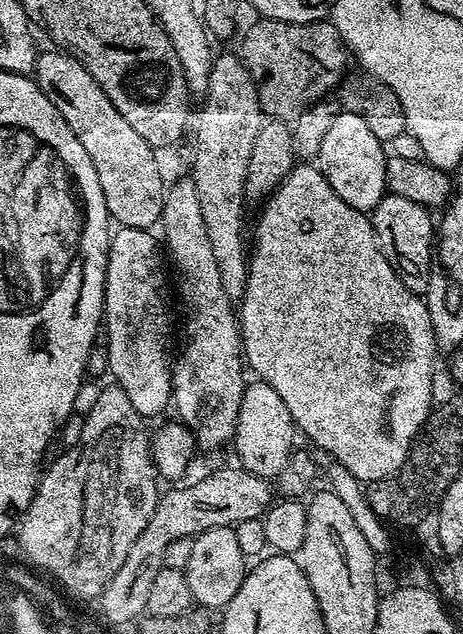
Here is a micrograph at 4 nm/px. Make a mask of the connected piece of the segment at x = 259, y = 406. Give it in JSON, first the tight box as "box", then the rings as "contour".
{"box":[232,381,296,479],"contour":[[[251,381],[240,400],[240,412],[236,416],[232,439],[232,447],[238,453],[237,465],[261,478],[277,479],[280,468],[284,468],[284,460],[288,460],[288,456],[296,449],[294,434],[296,427],[284,400],[272,392],[267,382]]]}

